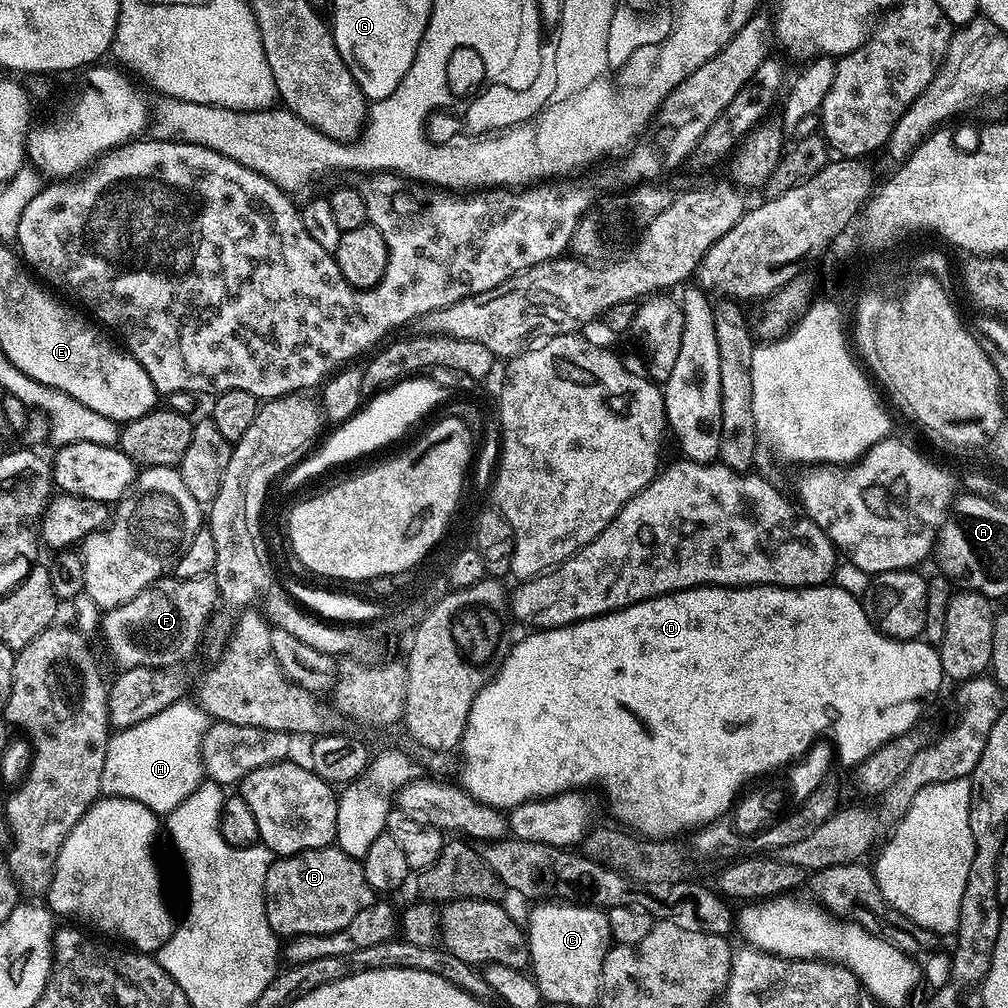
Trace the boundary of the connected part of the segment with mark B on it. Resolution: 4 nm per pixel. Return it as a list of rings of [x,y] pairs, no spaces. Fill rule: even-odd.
[[[329,846],[273,859],[264,883],[264,901],[271,928],[278,936],[291,938],[304,936],[306,933],[336,933],[359,911],[374,904],[376,893],[366,878],[363,863],[359,859],[349,856],[337,846]]]

